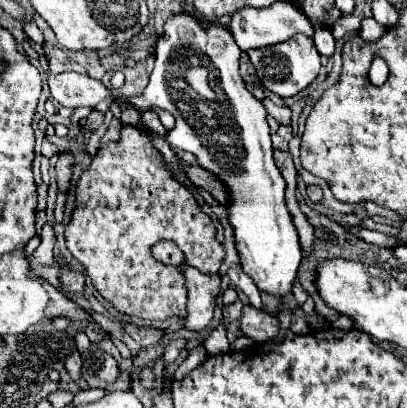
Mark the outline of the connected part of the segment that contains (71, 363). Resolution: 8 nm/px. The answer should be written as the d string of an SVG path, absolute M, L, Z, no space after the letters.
M73 349L71 351L71 355L67 357L67 363L65 363L65 368L70 375L70 377L78 384L80 385L82 390L88 389L89 386L85 381L83 381L82 376L82 358L79 353L77 353L77 349Z

